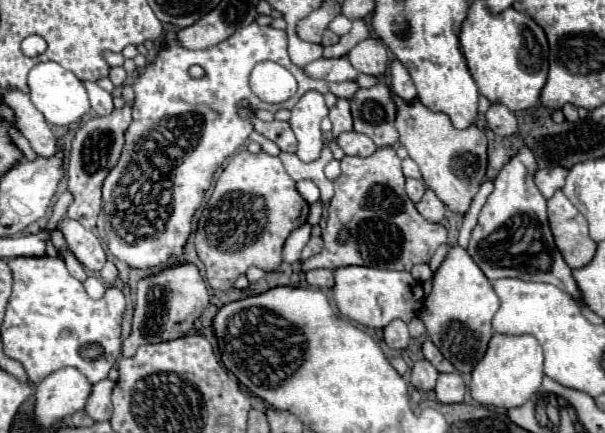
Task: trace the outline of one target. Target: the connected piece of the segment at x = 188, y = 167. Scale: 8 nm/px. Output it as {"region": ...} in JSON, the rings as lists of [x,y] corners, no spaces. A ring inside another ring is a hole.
{"region":[[[251,23],[247,27],[237,29],[229,39],[203,49],[203,51],[191,51],[177,45],[175,33],[167,33],[165,37],[167,45],[159,49],[153,63],[145,67],[145,71],[135,79],[135,103],[133,103],[133,123],[129,125],[129,131],[125,133],[125,147],[121,153],[119,163],[113,167],[113,171],[107,175],[103,183],[103,211],[99,215],[97,227],[101,239],[107,243],[109,251],[129,267],[137,269],[151,269],[161,263],[167,263],[171,257],[179,257],[185,251],[185,243],[191,235],[191,221],[201,205],[205,193],[211,196],[216,177],[219,177],[221,166],[226,166],[230,161],[230,155],[238,153],[240,147],[245,145],[249,133],[253,131],[251,123],[247,119],[241,119],[237,115],[237,103],[241,99],[249,99],[251,103],[263,103],[257,95],[253,95],[249,87],[249,75],[255,63],[261,61],[275,61],[289,69],[293,77],[299,83],[299,89],[295,97],[289,101],[279,103],[277,109],[293,109],[297,99],[305,91],[319,91],[319,93],[333,93],[341,99],[351,99],[357,93],[355,81],[343,81],[343,83],[329,83],[311,79],[303,73],[303,69],[295,69],[289,55],[287,55],[287,35],[281,29],[273,27],[259,27],[257,23]],[[199,65],[203,67],[205,75],[195,79],[189,75],[189,67]]]}

